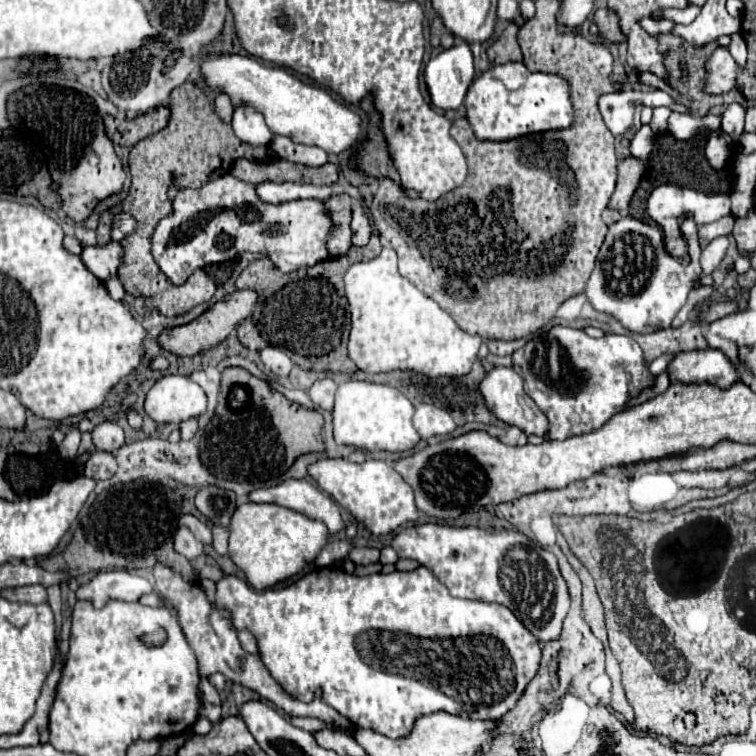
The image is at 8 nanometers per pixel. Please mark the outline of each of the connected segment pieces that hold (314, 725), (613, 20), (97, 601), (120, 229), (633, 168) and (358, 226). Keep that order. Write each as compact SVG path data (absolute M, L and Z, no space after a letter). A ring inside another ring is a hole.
M291 717L291 723L293 723L295 727L301 727L301 729L305 729L305 731L309 731L309 733L327 727L325 721L315 719L315 717Z
M597 9L595 11L595 23L599 27L599 33L601 37L609 39L609 41L615 41L615 43L621 43L625 41L625 35L619 27L619 15L613 11L613 9Z
M99 571L77 589L77 599L93 603L95 609L107 605L109 599L137 601L143 593L153 593L153 585L129 571Z
M117 215L117 223L113 227L113 239L121 241L125 235L129 235L135 229L135 219L129 215Z
M625 157L625 159L619 161L617 169L619 169L617 187L615 187L615 193L609 199L609 209L625 211L629 207L629 201L631 201L637 185L639 185L639 181L641 181L645 165L635 157Z
M359 201L353 207L351 229L353 229L353 245L365 245L369 241L369 235L371 235L371 219L369 219L365 207L363 207L363 201Z

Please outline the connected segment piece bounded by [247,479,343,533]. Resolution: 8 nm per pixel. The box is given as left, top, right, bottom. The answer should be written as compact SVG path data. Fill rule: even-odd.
M287 479L275 487L255 489L247 495L247 499L253 503L275 503L299 511L311 519L319 519L331 533L343 529L335 501L307 479Z

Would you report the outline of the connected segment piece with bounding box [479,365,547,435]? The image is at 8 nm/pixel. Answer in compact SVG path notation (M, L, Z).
M493 367L491 371L485 373L485 377L479 383L479 391L481 397L485 401L485 407L503 423L507 425L517 425L519 429L523 429L527 435L545 435L547 431L547 415L535 405L533 399L529 399L523 391L523 381L521 377L515 373L513 367Z

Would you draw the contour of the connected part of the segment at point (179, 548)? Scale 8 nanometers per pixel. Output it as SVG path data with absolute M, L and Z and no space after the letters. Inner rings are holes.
M185 525L177 527L175 537L173 537L173 545L175 545L175 551L181 553L183 557L187 557L189 561L199 559L203 555L203 543L197 541L195 535Z

